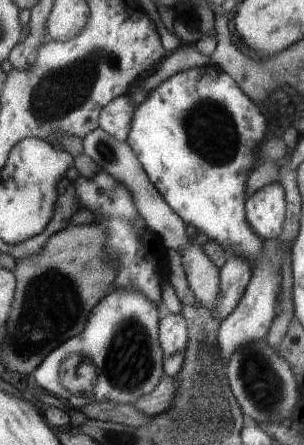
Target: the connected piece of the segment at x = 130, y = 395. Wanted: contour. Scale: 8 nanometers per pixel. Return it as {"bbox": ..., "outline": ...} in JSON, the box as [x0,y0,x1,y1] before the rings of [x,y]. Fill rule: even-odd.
{"bbox":[34,288,165,409],"outline":[[[112,288],[90,313],[85,329],[57,346],[41,366],[34,370],[40,390],[57,398],[68,400],[75,409],[92,402],[112,401],[118,404],[136,404],[144,394],[150,394],[160,384],[165,372],[164,354],[160,342],[161,319],[158,306],[138,290]],[[70,354],[80,354],[96,366],[98,384],[90,396],[74,396],[62,384],[58,370]]]}

